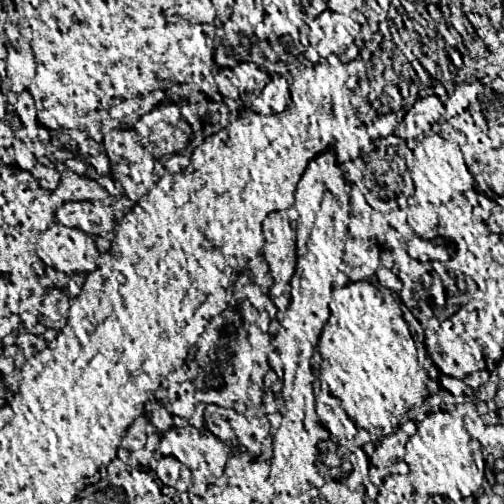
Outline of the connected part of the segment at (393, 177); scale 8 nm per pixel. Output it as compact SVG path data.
M388 135L364 145L364 149L360 151L356 159L344 163L344 171L348 181L358 187L358 191L364 195L366 203L372 209L380 213L388 213L396 207L402 207L406 199L412 195L412 179L408 171L408 161L412 161L412 151L408 149L406 141L394 135Z

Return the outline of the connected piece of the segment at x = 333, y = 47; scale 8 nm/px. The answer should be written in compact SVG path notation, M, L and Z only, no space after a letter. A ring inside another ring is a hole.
M324 11L316 19L308 19L306 23L310 29L310 49L314 49L320 59L340 55L354 43L354 21L348 15Z

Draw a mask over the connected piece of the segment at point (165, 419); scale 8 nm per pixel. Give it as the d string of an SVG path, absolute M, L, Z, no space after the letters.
M160 407L160 409L156 409L156 411L152 413L152 419L150 419L150 421L152 421L152 425L156 427L158 433L164 433L166 429L172 427L172 417L174 417L174 415L172 415L170 411L166 411L164 407Z

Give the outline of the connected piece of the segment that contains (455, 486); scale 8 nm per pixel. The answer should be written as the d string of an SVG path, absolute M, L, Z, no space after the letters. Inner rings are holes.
M448 411L426 415L418 425L418 431L406 443L404 461L410 467L408 479L420 495L446 495L456 501L472 495L484 483L484 457L480 453L480 443L466 433L462 419Z

